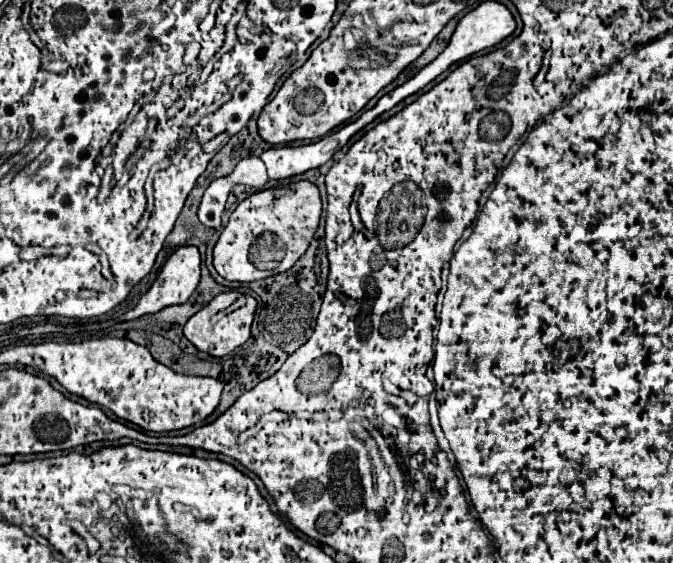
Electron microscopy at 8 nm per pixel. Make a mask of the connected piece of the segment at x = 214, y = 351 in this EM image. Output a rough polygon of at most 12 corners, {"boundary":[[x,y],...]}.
{"boundary":[[215,296],[185,324],[187,340],[227,356],[251,336],[255,298]]}

